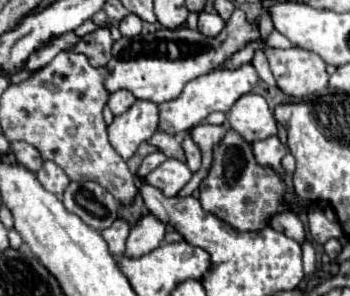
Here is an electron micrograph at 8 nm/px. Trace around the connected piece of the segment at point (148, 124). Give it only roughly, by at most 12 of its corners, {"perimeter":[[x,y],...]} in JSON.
{"perimeter":[[136,101],[108,125],[128,161],[158,131],[158,105]]}

